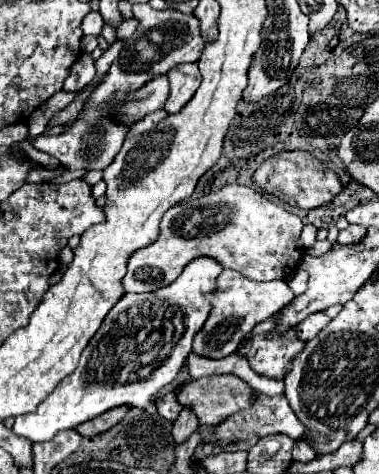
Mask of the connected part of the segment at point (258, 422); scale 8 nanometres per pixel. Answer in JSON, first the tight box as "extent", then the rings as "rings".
{"extent":[215,393,307,451],"rings":[[[257,393],[257,401],[255,405],[251,405],[249,409],[243,409],[231,417],[227,417],[221,425],[217,425],[215,435],[217,439],[223,443],[225,451],[239,451],[239,449],[251,449],[257,439],[271,435],[271,433],[283,433],[289,435],[291,439],[301,439],[307,433],[307,427],[297,419],[297,415],[293,415],[293,409],[289,407],[285,395],[277,395],[277,397],[267,397],[263,393]]]}

